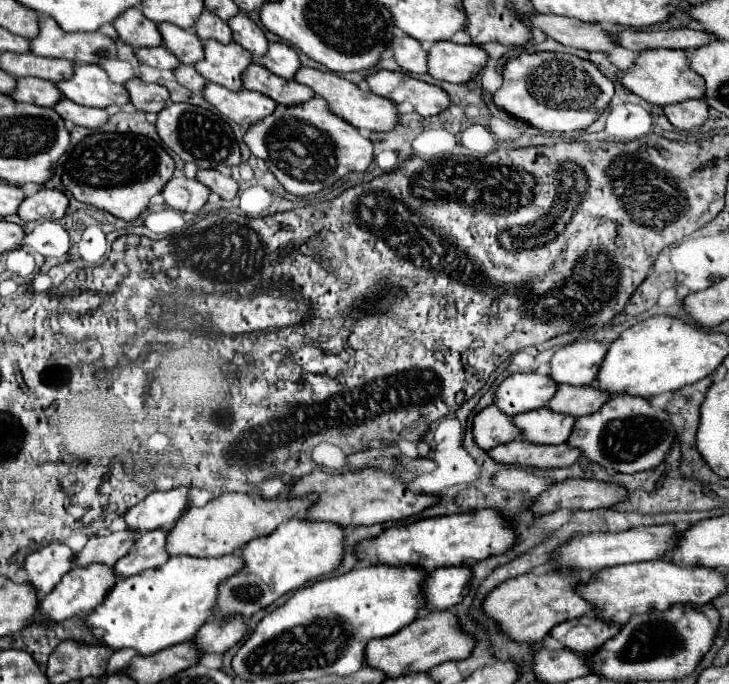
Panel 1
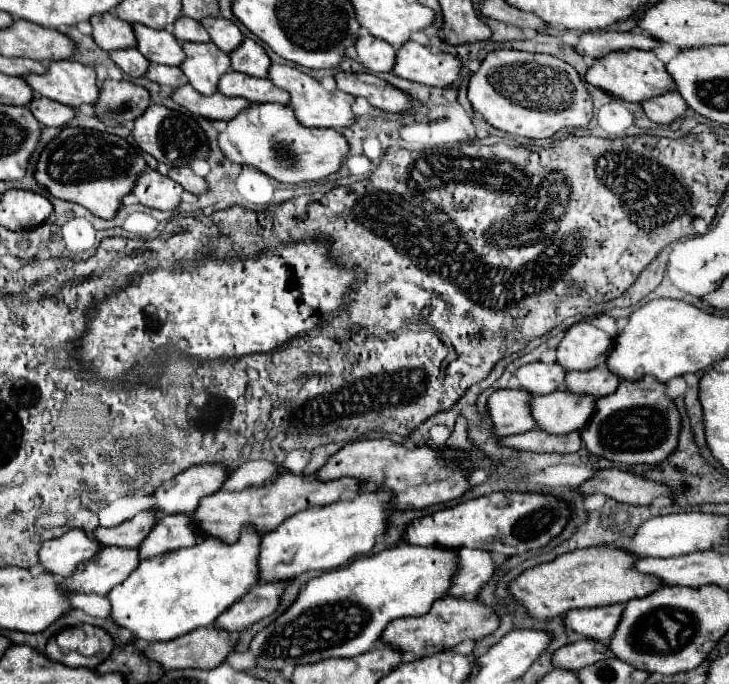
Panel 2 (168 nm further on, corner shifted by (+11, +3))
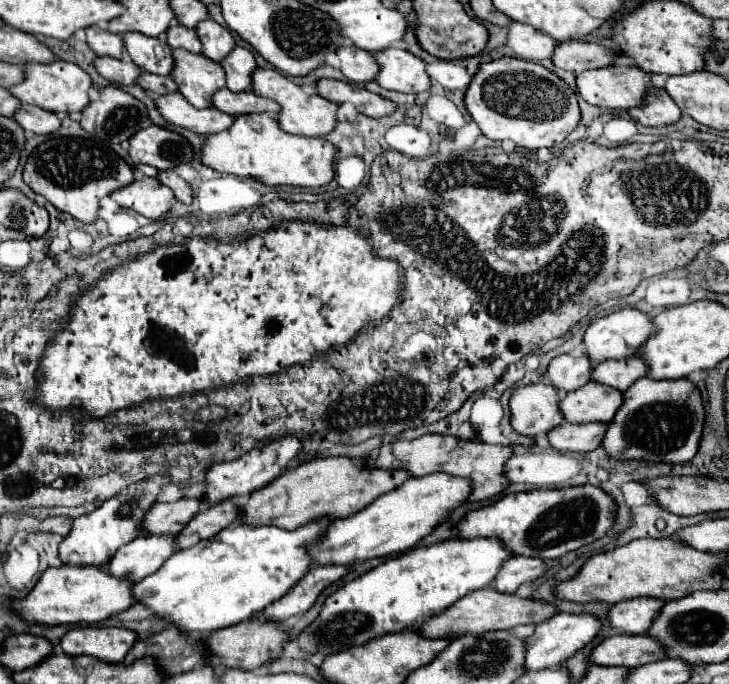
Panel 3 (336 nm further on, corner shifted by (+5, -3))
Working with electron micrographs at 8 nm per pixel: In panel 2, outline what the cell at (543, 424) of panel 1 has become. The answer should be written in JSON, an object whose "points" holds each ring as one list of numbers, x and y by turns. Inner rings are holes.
{"points":[[556,390,546,396,532,398,532,416,540,430,552,434,566,434,586,426,594,414,594,396,578,396,568,390]]}

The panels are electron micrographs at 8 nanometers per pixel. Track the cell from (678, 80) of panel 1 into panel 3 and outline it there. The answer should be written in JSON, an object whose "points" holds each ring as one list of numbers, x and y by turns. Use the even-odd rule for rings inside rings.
{"points":[[634,64,606,66,606,68,594,68,594,70,586,70,586,72,578,74,576,86,578,86,578,92,582,94,582,98,594,106,604,106,604,108,612,108,612,110,630,110,630,108,642,104,646,90,654,88,652,76,654,74,646,74,644,70,638,70,638,66,634,66]]}

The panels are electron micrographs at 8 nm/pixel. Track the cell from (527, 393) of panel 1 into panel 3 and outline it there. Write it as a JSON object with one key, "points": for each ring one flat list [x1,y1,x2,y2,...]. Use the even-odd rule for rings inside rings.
{"points":[[568,354,556,356,546,368,544,380,560,392,572,392,590,380,588,376,590,376,592,366,594,364,584,356,578,356,578,358,568,356]]}

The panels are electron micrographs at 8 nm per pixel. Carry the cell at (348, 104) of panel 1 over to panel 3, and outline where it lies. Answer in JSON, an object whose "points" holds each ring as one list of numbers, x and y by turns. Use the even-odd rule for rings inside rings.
{"points":[[258,68,254,74,252,74,252,90,258,94,258,96,264,96,264,98,272,98,276,100,280,106,282,106,282,112,280,112,280,126,282,130,286,130,288,134,298,134,298,136,308,136,308,138,322,138,326,134,330,134,338,120,336,120,336,114,338,114,338,108,340,104,336,102,330,102,318,94,308,94,306,90,302,90,302,86,294,84,288,76,280,74,278,70,262,70]]}

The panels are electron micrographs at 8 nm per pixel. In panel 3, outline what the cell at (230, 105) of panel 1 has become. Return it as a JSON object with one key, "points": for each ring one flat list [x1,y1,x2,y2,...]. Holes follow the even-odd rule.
{"points":[[166,94,156,100,156,106,160,114,174,126,184,126,192,132,198,134,216,134,232,126,234,116,232,114,222,114,218,108,210,106,204,110,198,110,182,98,182,94]]}

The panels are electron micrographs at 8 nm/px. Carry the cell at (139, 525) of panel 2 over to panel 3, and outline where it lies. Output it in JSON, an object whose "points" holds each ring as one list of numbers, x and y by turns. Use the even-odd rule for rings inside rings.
{"points":[[180,498,168,504,154,504,140,522,142,534,178,534,186,522,202,508,200,498]]}

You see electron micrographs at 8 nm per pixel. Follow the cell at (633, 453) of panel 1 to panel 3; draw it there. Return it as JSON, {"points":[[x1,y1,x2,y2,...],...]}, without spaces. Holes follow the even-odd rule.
{"points":[[644,376,644,378,636,380,636,382,634,382,626,392,624,392,624,402,622,402,622,406,618,408,616,416,612,418,612,422,608,424,608,432,606,432,606,436,604,436,604,440,602,440,602,448,604,448,604,450,606,450,606,454,608,454,610,458,614,458,614,460,646,460,646,462,682,464,682,462,692,460,692,456,696,454,696,450,698,450,698,442,700,442,700,436,702,436,702,426,704,426,704,408,702,408,702,398,700,398,698,388,696,388,692,382,688,382,686,378,682,378,682,380,678,380,678,382,672,382,672,380,652,380,652,378]]}

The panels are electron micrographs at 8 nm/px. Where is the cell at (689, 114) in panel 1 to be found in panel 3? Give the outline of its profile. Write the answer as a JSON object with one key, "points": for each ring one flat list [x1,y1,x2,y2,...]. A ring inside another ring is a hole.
{"points":[[652,90,646,98,644,104,638,108,632,108,628,112,638,124,642,126,670,126,676,124,682,116,682,110,674,106,670,94,666,90]]}

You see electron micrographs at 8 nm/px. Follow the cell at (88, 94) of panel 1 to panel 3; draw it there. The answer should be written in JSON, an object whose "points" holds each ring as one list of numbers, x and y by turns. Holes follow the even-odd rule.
{"points":[[56,60,52,64,26,64,24,72,26,72,26,80,10,88,10,92,16,98,20,98,22,104,34,104,54,114,82,112,90,104,88,90,92,88,92,78,80,66]]}

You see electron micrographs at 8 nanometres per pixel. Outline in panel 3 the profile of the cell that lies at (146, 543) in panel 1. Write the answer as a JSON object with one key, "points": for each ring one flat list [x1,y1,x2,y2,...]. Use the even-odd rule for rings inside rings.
{"points":[[226,500,216,506,206,506,206,510,200,510,178,534,176,534,176,548,192,548,200,540,212,538,232,522,240,518,240,510,234,502]]}

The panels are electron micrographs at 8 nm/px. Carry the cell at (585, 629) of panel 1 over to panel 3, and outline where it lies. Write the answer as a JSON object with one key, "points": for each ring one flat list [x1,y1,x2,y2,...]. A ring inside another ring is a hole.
{"points":[[634,598,618,602,608,612,608,624,622,634,644,634,662,608,662,600]]}

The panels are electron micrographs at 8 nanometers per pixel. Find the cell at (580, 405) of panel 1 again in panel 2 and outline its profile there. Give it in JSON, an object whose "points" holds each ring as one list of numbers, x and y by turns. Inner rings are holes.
{"points":[[592,368,586,372,568,372,568,376,566,376,566,390,572,390,576,394,592,394,596,398,616,392,618,384,620,384,620,376,616,376,608,368]]}

